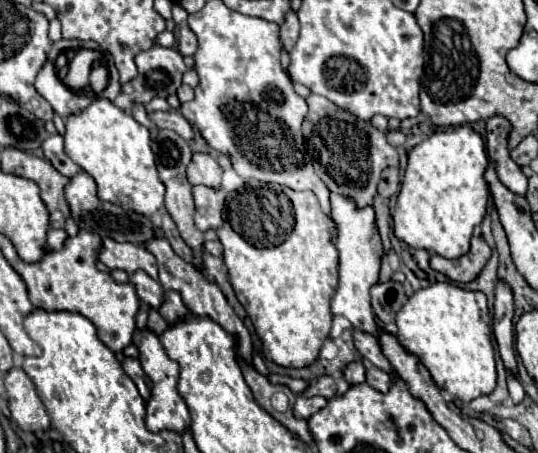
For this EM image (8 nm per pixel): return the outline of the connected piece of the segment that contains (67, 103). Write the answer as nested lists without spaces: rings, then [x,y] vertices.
[[[50,58],[44,68],[40,70],[38,78],[36,78],[36,90],[40,92],[40,96],[44,96],[56,114],[60,116],[70,116],[70,114],[78,114],[82,112],[90,102],[92,98],[82,94],[82,92],[76,92],[72,88],[68,88],[56,74],[56,68],[54,68],[54,60]]]

